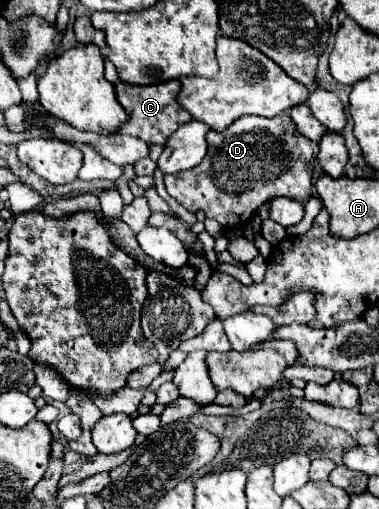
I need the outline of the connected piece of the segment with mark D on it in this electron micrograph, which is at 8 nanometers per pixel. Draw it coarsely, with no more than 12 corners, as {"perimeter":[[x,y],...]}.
{"perimeter":[[287,112],[207,134],[203,162],[167,174],[223,228],[313,194],[319,144]]}

